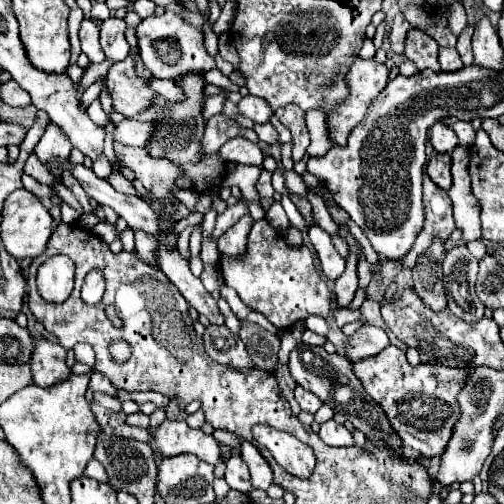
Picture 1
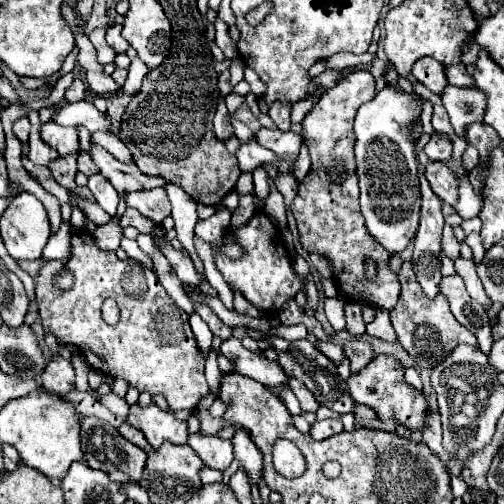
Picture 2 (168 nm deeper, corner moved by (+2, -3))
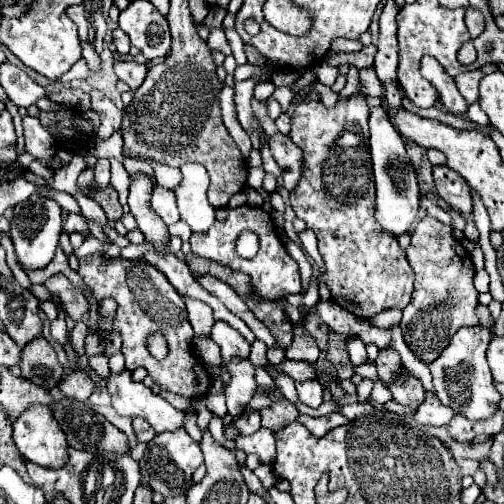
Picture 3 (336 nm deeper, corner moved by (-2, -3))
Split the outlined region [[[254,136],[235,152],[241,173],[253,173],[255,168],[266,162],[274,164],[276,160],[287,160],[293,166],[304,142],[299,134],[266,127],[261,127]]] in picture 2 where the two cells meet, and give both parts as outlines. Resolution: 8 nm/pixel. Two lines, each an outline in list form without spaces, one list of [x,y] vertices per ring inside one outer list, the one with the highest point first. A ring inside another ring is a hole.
[[[261,127],[254,136],[260,146],[274,152],[276,160],[287,160],[291,166],[295,164],[304,142],[299,134],[279,129],[271,130],[266,127]]]
[[[251,138],[246,144],[241,144],[241,147],[235,152],[241,173],[248,173],[255,168],[263,166],[264,163],[275,163],[276,155],[270,152],[268,148],[264,148],[258,144],[256,138]]]

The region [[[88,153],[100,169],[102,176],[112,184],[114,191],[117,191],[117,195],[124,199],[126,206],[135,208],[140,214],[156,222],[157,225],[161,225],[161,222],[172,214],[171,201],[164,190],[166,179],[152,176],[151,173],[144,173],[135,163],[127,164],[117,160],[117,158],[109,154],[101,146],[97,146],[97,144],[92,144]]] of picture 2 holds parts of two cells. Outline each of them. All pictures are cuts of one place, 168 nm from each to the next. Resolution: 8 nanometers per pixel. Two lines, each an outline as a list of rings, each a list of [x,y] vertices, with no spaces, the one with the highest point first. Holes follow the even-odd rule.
[[[92,144],[88,153],[102,176],[112,184],[114,191],[117,191],[121,198],[129,192],[164,187],[166,179],[163,177],[144,173],[135,163],[121,162],[97,144]]]
[[[164,187],[129,192],[123,197],[126,206],[138,210],[140,214],[161,225],[172,214],[172,206]]]

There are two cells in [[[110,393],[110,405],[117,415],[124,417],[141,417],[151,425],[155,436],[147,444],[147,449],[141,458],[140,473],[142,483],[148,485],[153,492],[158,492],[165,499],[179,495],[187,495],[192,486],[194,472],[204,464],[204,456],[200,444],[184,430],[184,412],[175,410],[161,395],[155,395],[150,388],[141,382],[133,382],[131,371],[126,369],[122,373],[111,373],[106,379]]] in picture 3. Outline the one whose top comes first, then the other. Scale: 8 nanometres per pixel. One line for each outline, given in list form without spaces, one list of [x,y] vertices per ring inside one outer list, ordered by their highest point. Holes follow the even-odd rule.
[[[131,371],[111,373],[106,379],[110,405],[117,415],[147,420],[155,434],[184,428],[184,412],[175,410],[161,395],[155,395],[141,382],[133,382]]]
[[[184,428],[156,434],[147,444],[147,449],[139,462],[142,483],[148,485],[152,493],[161,494],[164,499],[187,495],[192,486],[191,476],[201,464],[204,464],[204,456],[200,444],[194,441]]]

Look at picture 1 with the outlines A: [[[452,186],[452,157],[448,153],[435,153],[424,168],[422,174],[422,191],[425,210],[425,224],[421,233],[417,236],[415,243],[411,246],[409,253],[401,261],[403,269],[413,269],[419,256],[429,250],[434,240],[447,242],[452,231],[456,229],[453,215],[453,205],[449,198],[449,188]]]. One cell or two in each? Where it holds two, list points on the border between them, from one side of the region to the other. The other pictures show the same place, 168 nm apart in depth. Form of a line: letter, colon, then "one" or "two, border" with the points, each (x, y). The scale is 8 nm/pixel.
A: two, border (424, 171), (436, 185), (447, 191)

